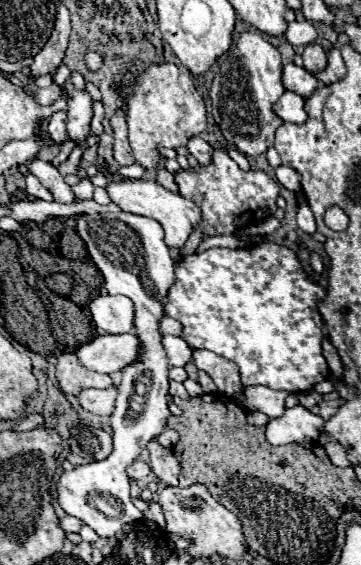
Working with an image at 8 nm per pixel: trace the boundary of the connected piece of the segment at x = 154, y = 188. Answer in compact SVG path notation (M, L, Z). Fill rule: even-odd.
M120 180L120 182L112 182L106 190L108 190L112 202L118 204L124 212L132 212L132 214L140 214L140 216L158 220L160 226L164 228L164 234L166 234L164 240L166 240L168 248L182 248L186 244L188 236L192 234L194 226L200 222L200 208L196 208L196 204L192 204L192 200L166 190L158 182L152 182L152 180Z

